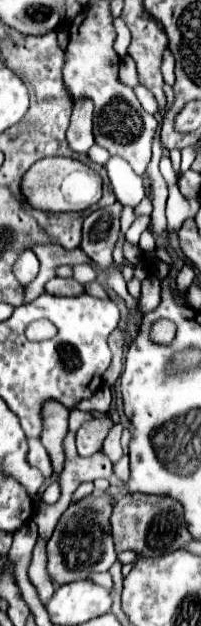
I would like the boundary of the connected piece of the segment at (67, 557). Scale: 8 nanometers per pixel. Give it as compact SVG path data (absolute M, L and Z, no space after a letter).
M107 495L97 499L85 497L83 501L69 505L69 509L63 513L47 543L47 571L57 587L61 583L89 579L91 573L109 571L109 567L117 561L117 553L113 549L113 539L109 533L109 517L111 499Z

